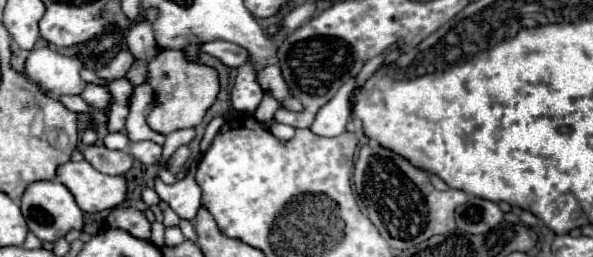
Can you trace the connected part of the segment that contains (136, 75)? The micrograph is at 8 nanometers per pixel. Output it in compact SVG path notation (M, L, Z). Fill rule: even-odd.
M135 59L131 65L129 71L127 72L126 78L129 79L133 88L137 87L141 83L146 82L148 70L147 62L139 59Z

